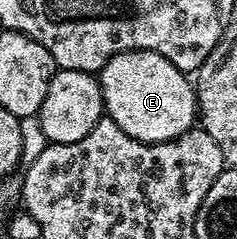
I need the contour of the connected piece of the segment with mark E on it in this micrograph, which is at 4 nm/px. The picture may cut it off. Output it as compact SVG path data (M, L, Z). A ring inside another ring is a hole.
M132 51L116 55L100 70L102 82L102 103L105 116L111 117L132 139L142 141L145 145L155 145L161 141L171 141L188 130L195 128L198 116L198 99L191 78L177 69L164 55L156 51Z

